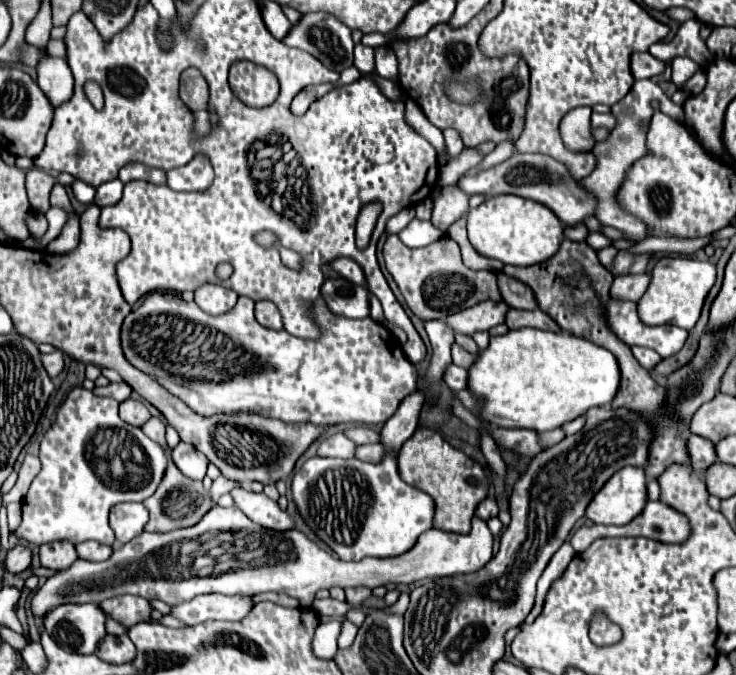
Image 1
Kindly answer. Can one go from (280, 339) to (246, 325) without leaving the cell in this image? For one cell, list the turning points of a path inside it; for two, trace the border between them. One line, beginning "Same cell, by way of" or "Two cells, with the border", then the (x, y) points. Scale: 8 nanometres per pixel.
Same cell, by way of (269, 348)

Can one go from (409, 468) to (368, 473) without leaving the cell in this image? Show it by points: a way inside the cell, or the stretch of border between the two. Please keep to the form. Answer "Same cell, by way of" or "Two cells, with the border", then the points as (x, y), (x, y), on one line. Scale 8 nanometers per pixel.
Two cells, with the border (419, 427), (406, 440), (406, 443), (402, 444), (397, 455), (397, 467), (400, 478), (406, 484), (429, 494), (432, 500), (434, 500), (433, 527)

